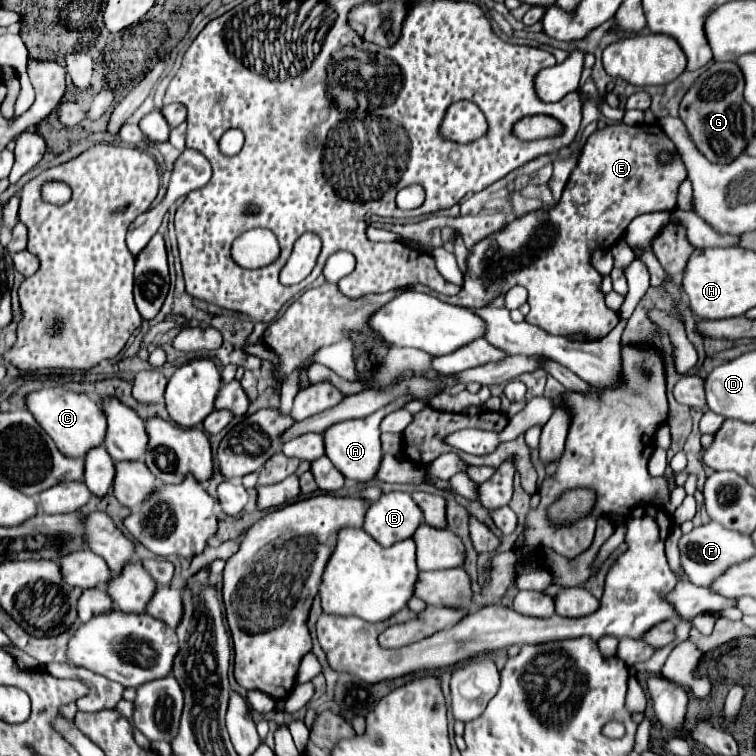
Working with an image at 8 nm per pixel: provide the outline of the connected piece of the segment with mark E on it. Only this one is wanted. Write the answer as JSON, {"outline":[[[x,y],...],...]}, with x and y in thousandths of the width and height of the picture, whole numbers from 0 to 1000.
{"outline":[[[825,161],[807,164],[788,172],[772,190],[765,220],[757,228],[743,265],[728,278],[712,278],[680,291],[667,304],[640,315],[619,339],[619,360],[614,365],[611,384],[603,392],[579,392],[593,402],[611,402],[614,407],[646,405],[656,392],[672,386],[672,381],[688,376],[698,384],[697,401],[701,411],[694,425],[720,434],[728,442],[762,444],[770,442],[775,450],[791,450],[802,444],[815,429],[817,415],[799,402],[799,389],[794,384],[796,362],[780,349],[780,336],[788,328],[807,331],[828,307],[828,299],[847,283],[857,280],[889,280],[897,265],[897,249],[907,238],[907,222],[899,212],[889,212],[873,220],[868,206],[873,198],[889,196],[889,185],[878,177],[873,164],[844,164],[831,167]]]}

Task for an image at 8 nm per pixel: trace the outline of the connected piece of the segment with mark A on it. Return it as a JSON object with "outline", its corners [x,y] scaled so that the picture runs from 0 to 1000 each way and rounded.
{"outline":[[[534,521],[526,530],[516,533],[513,537],[504,540],[500,545],[484,550],[484,553],[474,553],[474,556],[463,556],[463,558],[452,558],[447,563],[437,563],[437,569],[429,571],[429,585],[431,585],[431,603],[439,608],[439,614],[468,640],[487,640],[497,632],[503,611],[505,611],[505,585],[503,585],[503,556],[524,542],[530,541],[537,533],[550,529],[542,521]]]}

